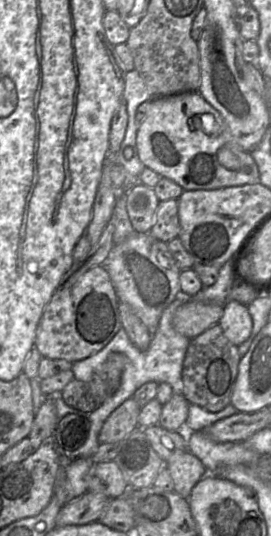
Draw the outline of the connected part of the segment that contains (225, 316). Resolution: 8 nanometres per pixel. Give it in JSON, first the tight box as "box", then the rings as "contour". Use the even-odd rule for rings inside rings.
{"box":[218,300,253,346],"contour":[[[229,300],[224,304],[218,324],[228,340],[236,346],[249,338],[253,327],[247,306],[235,300]]]}

